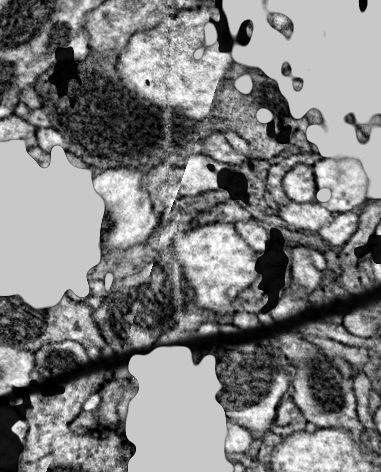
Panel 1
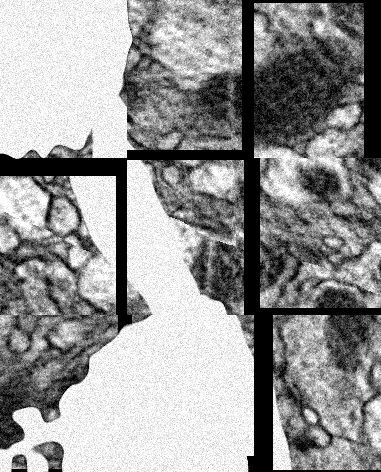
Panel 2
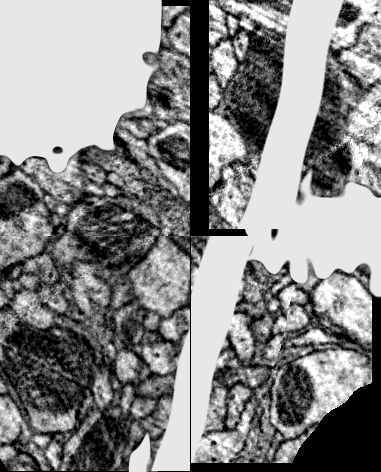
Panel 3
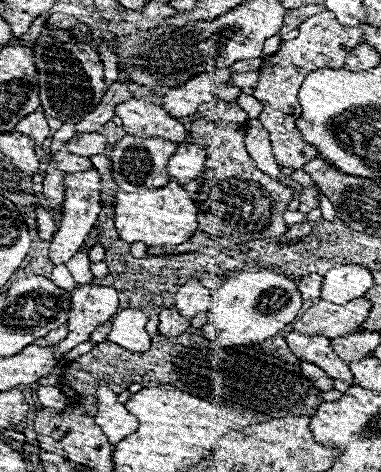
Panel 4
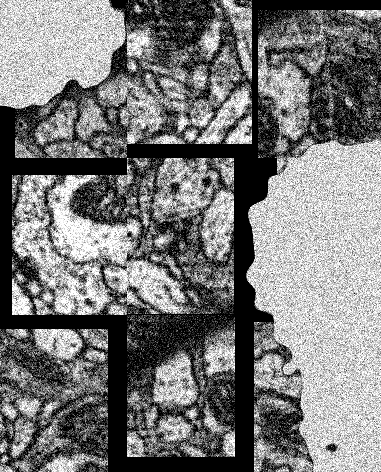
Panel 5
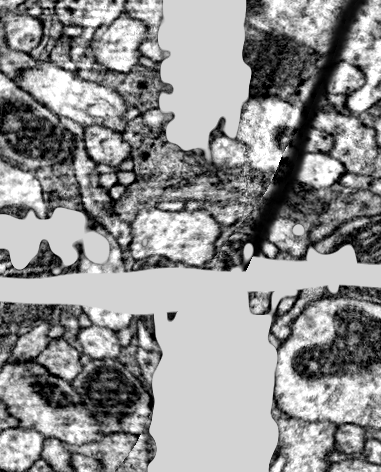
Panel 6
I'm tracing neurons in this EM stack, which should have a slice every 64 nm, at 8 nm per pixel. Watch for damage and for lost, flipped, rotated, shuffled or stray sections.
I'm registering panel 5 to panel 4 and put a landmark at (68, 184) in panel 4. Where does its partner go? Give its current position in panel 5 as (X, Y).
(161, 386)

